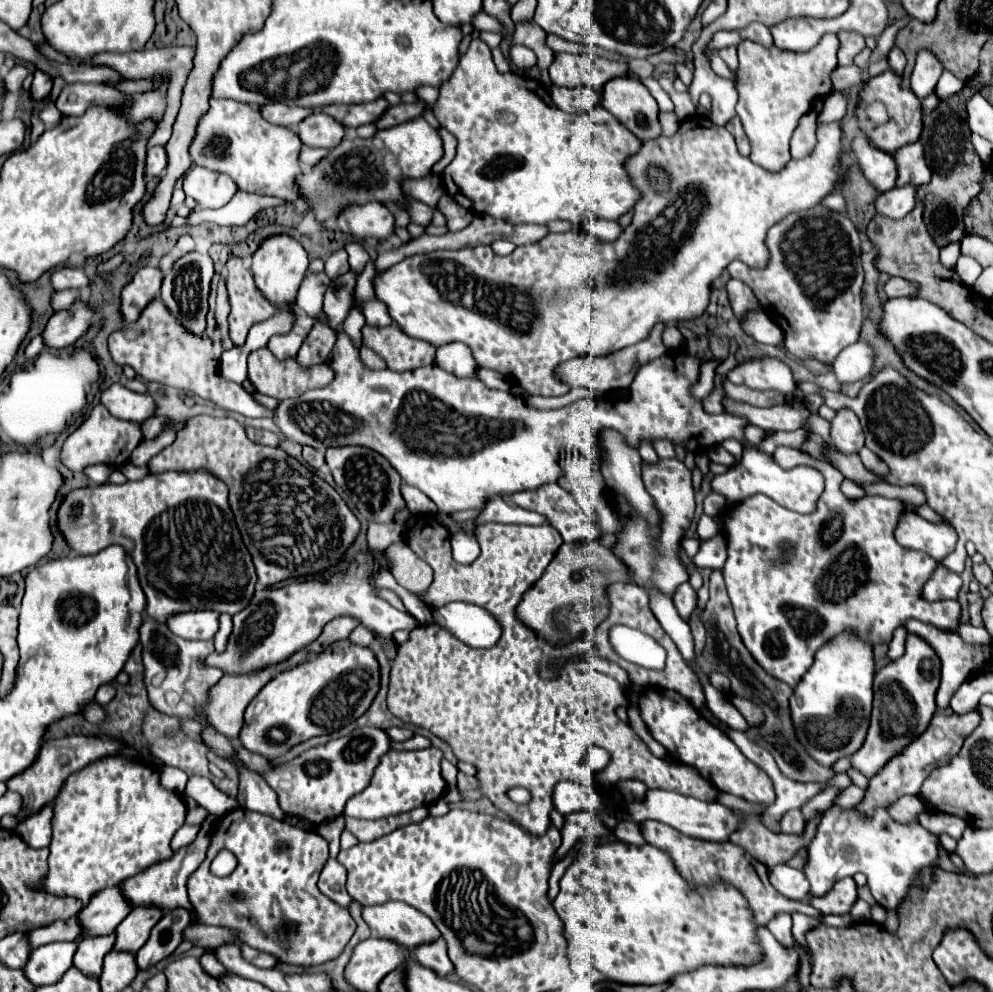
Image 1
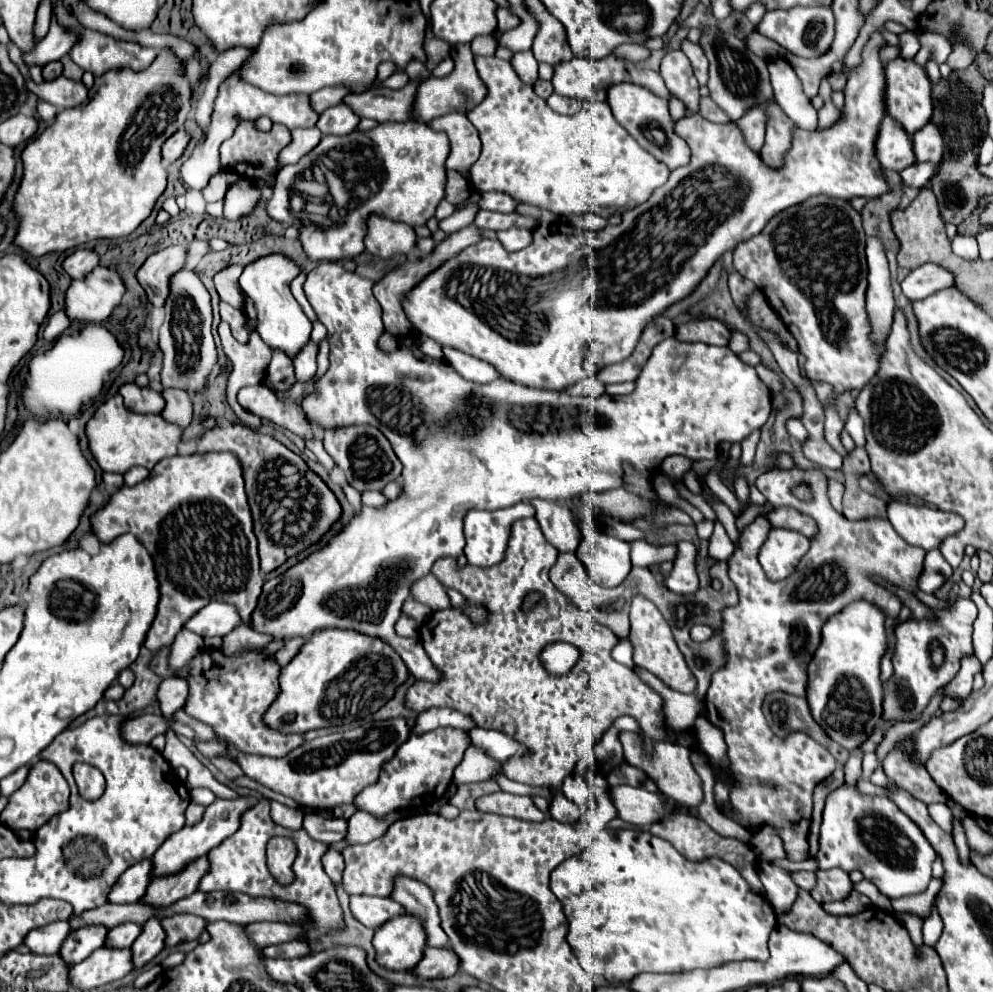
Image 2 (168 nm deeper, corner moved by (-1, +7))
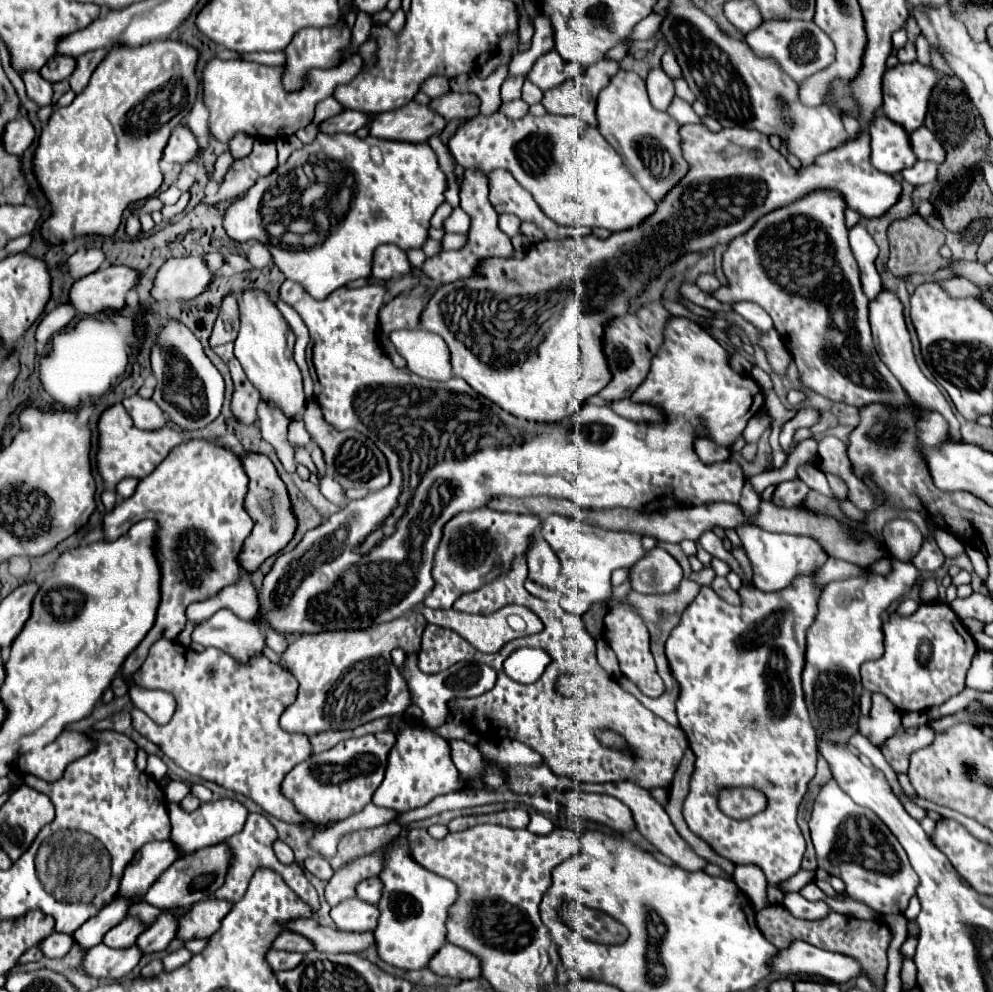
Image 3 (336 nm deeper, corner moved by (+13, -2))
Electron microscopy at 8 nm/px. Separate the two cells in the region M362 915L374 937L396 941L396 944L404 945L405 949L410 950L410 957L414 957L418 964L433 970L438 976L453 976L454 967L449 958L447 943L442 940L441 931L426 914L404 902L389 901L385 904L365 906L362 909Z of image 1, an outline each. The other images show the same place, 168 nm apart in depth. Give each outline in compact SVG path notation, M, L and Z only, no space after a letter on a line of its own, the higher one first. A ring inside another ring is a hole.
M404 902L365 906L362 915L374 937L404 945L410 950L410 957L414 957L418 945L442 939L441 931L426 914Z
M439 939L430 941L429 944L418 945L418 948L414 949L414 959L418 964L436 972L438 976L453 976L453 962L449 958L445 940Z

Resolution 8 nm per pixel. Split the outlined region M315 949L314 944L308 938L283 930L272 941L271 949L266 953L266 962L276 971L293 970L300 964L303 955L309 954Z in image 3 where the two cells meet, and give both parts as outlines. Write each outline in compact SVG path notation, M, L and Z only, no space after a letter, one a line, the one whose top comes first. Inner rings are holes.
M283 930L272 941L271 949L285 952L298 952L300 955L306 955L314 950L315 946L308 938L300 934Z
M269 949L265 957L266 962L274 973L276 971L293 970L303 959L303 955L300 955L298 952L285 952L272 949Z

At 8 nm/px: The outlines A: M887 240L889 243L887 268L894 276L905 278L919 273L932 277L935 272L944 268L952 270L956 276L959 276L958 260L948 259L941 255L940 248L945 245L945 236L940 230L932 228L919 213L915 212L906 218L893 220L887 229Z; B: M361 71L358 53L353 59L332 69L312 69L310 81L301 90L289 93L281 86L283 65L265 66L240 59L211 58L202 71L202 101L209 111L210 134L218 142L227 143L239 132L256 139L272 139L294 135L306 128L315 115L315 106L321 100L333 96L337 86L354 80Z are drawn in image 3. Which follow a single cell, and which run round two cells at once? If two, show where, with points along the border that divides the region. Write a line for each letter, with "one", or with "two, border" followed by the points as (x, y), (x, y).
A: one
B: one

